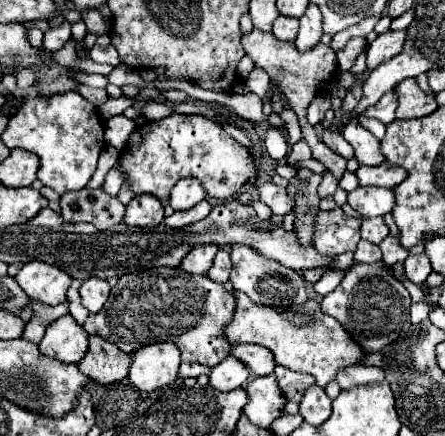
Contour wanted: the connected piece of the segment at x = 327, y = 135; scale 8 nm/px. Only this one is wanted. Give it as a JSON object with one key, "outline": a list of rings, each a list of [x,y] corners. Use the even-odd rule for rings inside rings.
{"outline":[[[324,129],[324,131],[322,131],[322,141],[324,141],[332,151],[336,151],[338,155],[342,155],[344,159],[352,159],[352,157],[354,157],[354,149],[352,149],[350,143],[342,137],[342,133]]]}

